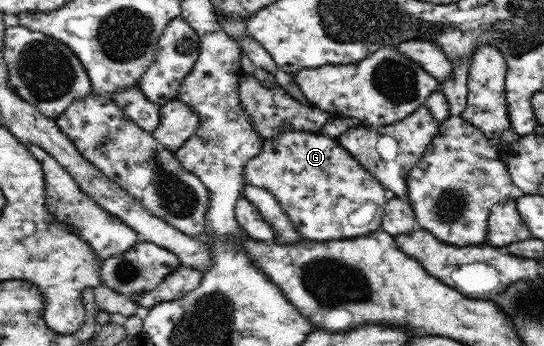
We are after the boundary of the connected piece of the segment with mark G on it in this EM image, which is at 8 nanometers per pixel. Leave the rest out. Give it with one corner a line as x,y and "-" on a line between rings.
282,127
275,137
265,138
262,144
258,156
248,160
248,164
244,166
244,179
274,195
303,240
326,242
353,239
379,230
385,213
386,189
338,142
338,137
331,138
322,132

